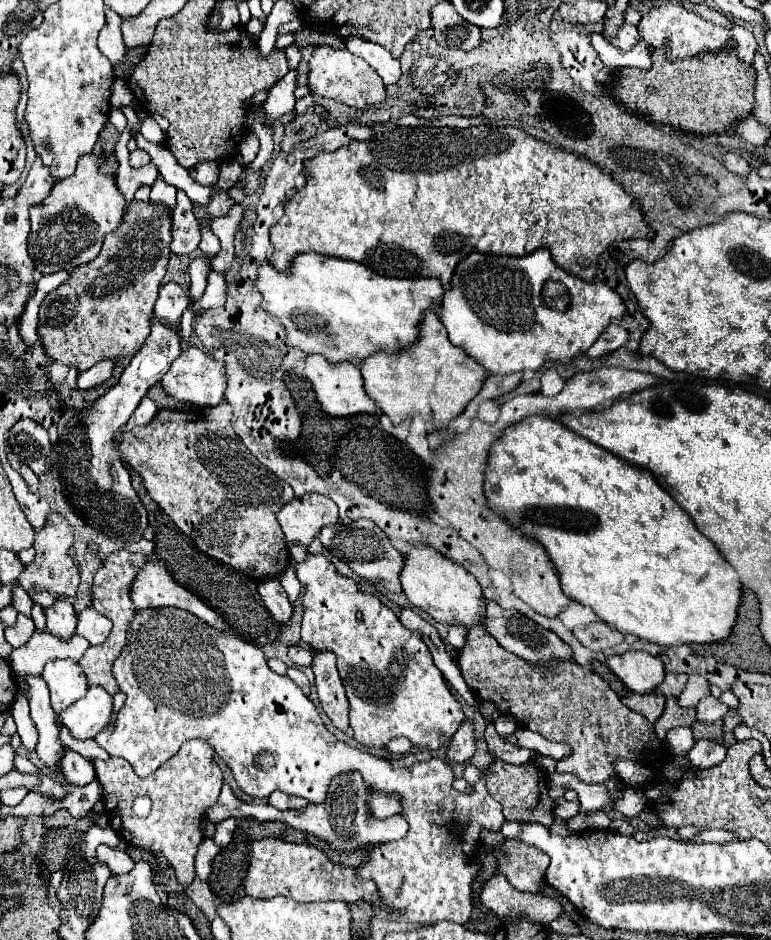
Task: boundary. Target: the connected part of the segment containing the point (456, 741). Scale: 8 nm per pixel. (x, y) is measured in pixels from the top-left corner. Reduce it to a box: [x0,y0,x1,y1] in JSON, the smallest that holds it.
[448,721,476,763]

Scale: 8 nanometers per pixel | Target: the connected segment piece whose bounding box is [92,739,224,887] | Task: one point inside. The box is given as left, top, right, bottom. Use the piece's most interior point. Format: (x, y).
(163, 813)

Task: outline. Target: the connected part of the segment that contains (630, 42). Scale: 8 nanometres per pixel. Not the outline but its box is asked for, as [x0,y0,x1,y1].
[612,23,640,51]

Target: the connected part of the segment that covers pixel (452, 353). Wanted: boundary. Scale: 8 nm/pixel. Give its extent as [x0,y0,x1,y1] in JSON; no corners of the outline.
[360,311,484,429]

